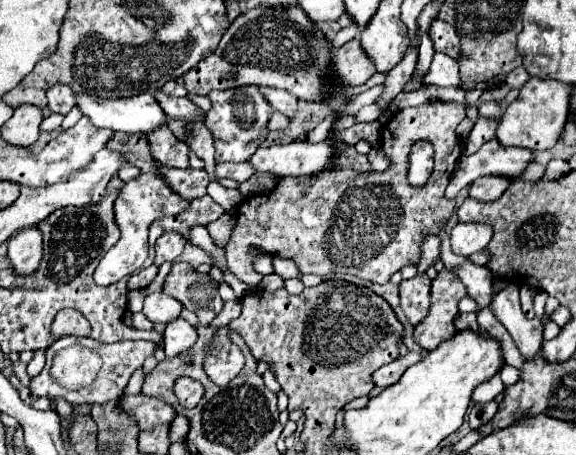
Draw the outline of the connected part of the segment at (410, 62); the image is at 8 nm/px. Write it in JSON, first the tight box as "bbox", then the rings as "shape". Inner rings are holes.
{"bbox":[378,45,418,107],"shape":[[[410,45],[410,49],[406,51],[404,59],[388,73],[388,77],[386,77],[386,81],[384,81],[386,89],[384,89],[382,97],[378,99],[378,105],[380,105],[380,107],[390,105],[390,101],[392,101],[392,99],[402,91],[402,87],[408,83],[412,71],[414,71],[414,67],[416,67],[416,57],[418,57],[418,45],[414,45],[414,47]]]}

